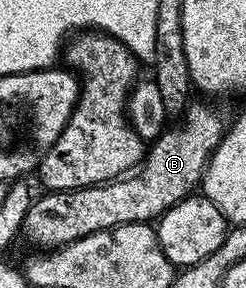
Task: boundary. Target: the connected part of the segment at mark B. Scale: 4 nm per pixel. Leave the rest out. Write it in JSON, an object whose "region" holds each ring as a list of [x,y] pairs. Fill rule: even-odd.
{"region":[[[191,101],[180,121],[166,128],[152,142],[133,172],[113,182],[101,182],[98,186],[51,190],[43,193],[43,198],[35,197],[28,208],[28,216],[24,216],[24,238],[34,248],[57,248],[92,232],[111,230],[129,222],[149,223],[161,218],[165,210],[199,189],[212,152],[226,135],[227,129],[228,122],[222,119],[216,107],[206,102]]]}

